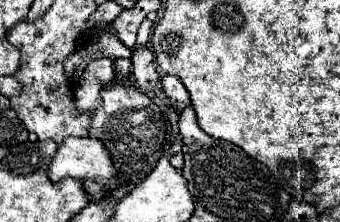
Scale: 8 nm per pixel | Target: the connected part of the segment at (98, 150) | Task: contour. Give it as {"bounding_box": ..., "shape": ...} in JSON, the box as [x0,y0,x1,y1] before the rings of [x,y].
{"bounding_box":[49,137,117,183],"shape":[[[67,137],[49,163],[49,179],[53,183],[65,177],[109,183],[115,175],[117,171],[103,143],[91,137]]]}

